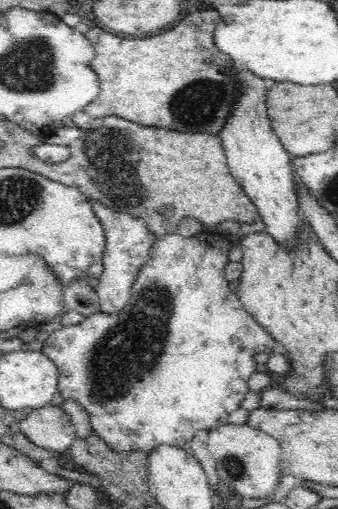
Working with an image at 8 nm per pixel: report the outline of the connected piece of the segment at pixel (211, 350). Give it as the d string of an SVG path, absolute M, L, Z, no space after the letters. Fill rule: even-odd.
M205 226L204 231L200 231L198 235L192 235L192 237L180 235L178 232L157 236L156 243L154 243L154 247L152 247L152 251L150 251L150 259L144 263L144 267L142 267L142 269L140 269L140 273L136 275L136 281L134 281L134 285L132 285L130 301L119 311L118 314L110 314L100 310L99 312L86 316L86 319L84 319L84 321L80 321L78 325L63 326L62 328L58 328L56 331L49 332L49 337L43 341L41 352L44 355L47 355L57 365L59 371L57 391L60 392L63 401L72 399L72 401L77 401L80 403L80 405L82 405L82 407L84 407L84 409L88 412L89 420L91 421L91 426L93 427L93 432L96 435L99 435L99 438L106 445L109 445L110 449L117 451L117 453L126 453L126 451L143 451L143 453L149 455L150 451L155 449L155 447L158 447L158 445L173 445L174 447L183 448L184 444L187 441L190 441L198 433L198 431L210 431L212 429L216 429L216 427L220 427L220 425L226 425L226 423L228 423L228 417L230 417L230 413L232 413L232 411L236 411L236 409L240 407L240 402L242 399L244 399L246 393L249 392L249 387L247 384L248 380L250 379L250 376L256 372L257 363L254 361L254 355L256 355L256 353L271 353L272 351L279 349L277 341L275 341L275 339L271 337L266 329L260 326L260 324L258 324L258 322L252 318L252 315L242 307L242 303L240 303L239 297L234 294L228 286L229 280L226 279L224 268L229 262L228 251L232 245L234 245L234 243L238 243L238 239L239 234L221 233L221 231L217 231L215 226Z

